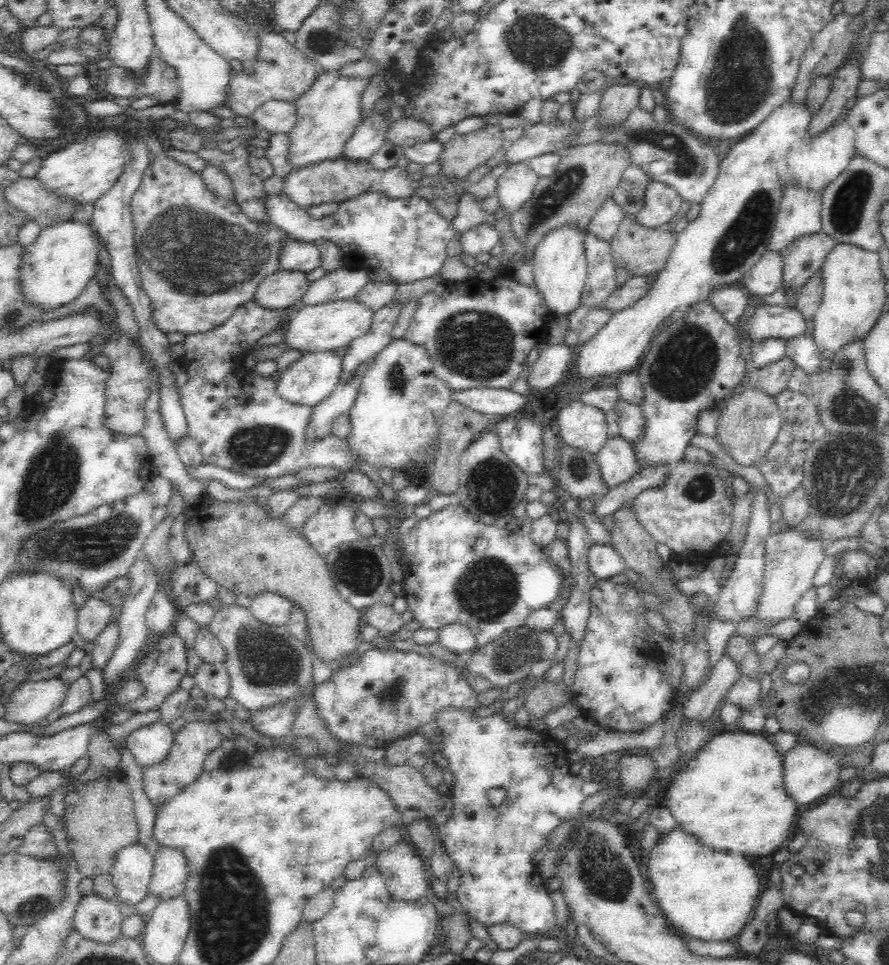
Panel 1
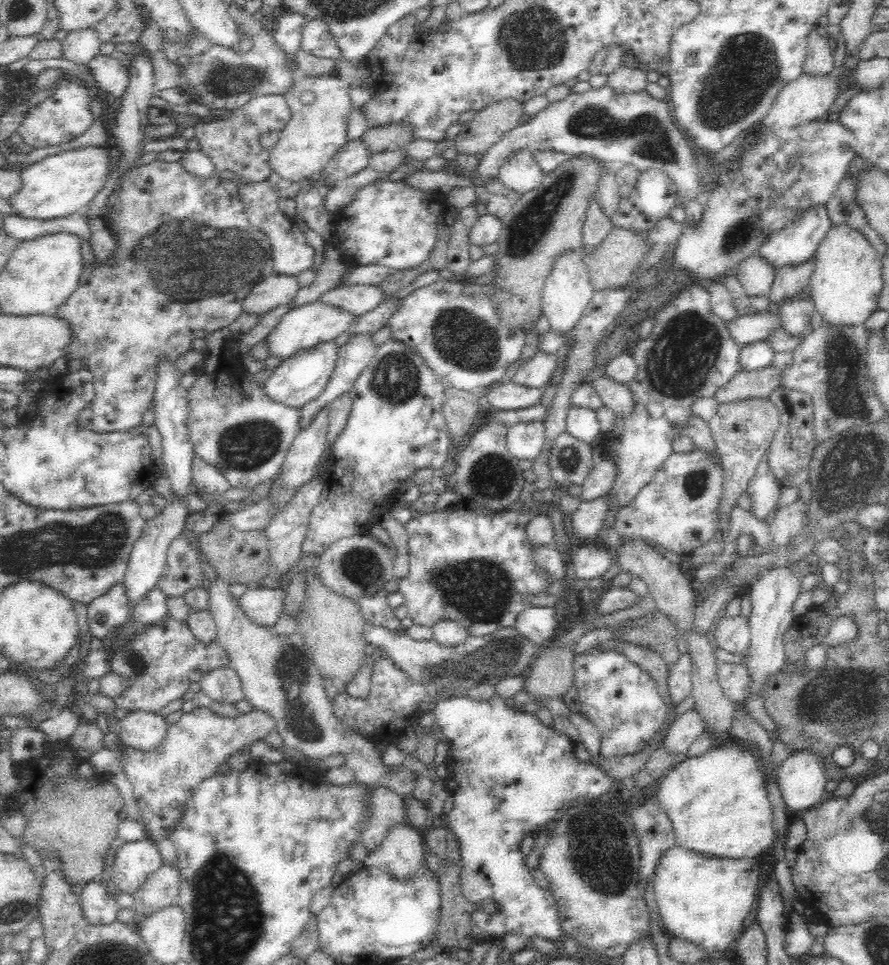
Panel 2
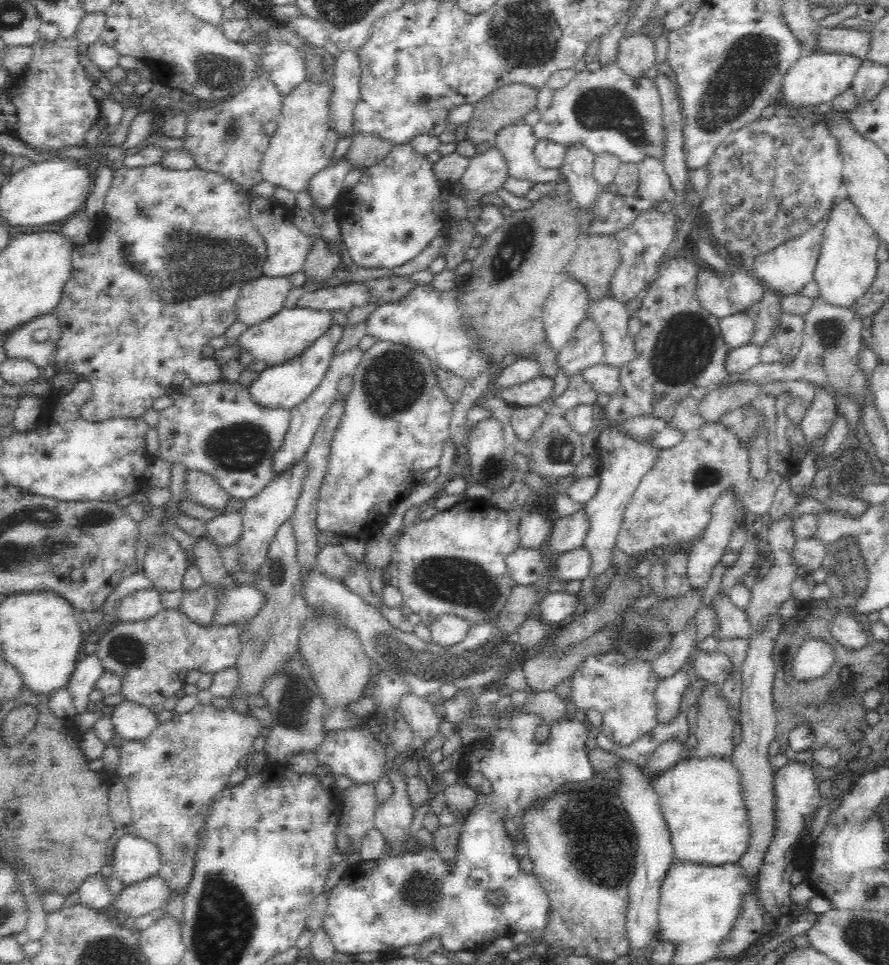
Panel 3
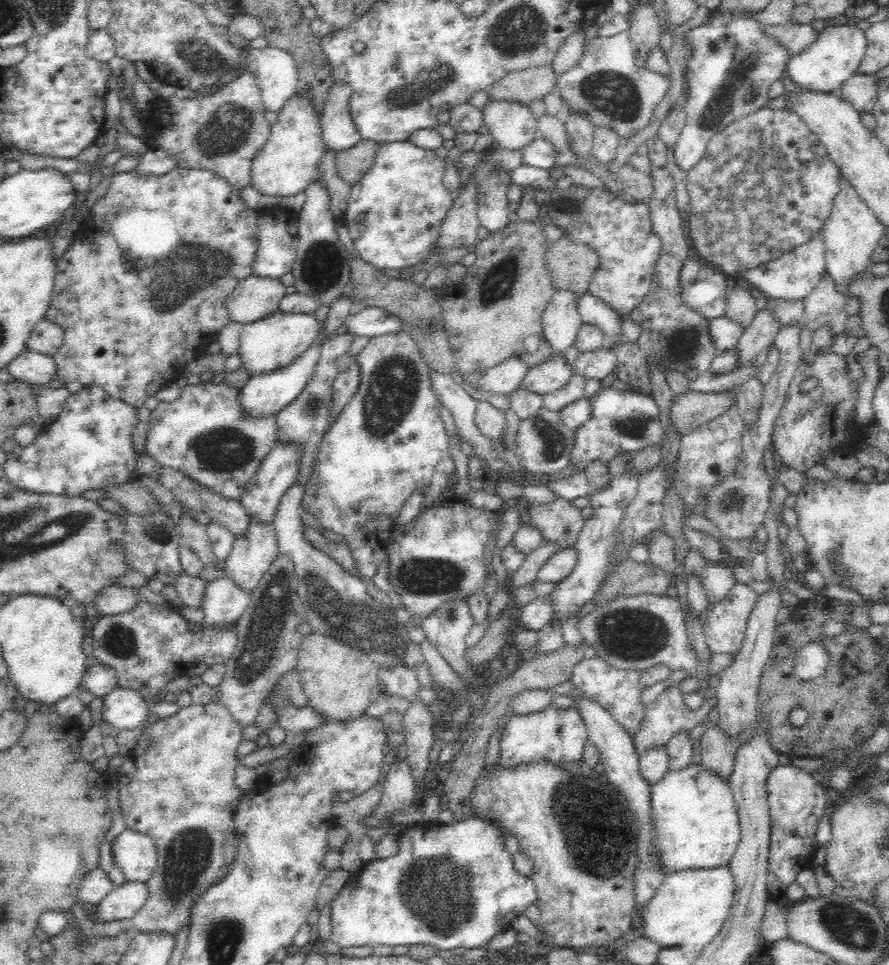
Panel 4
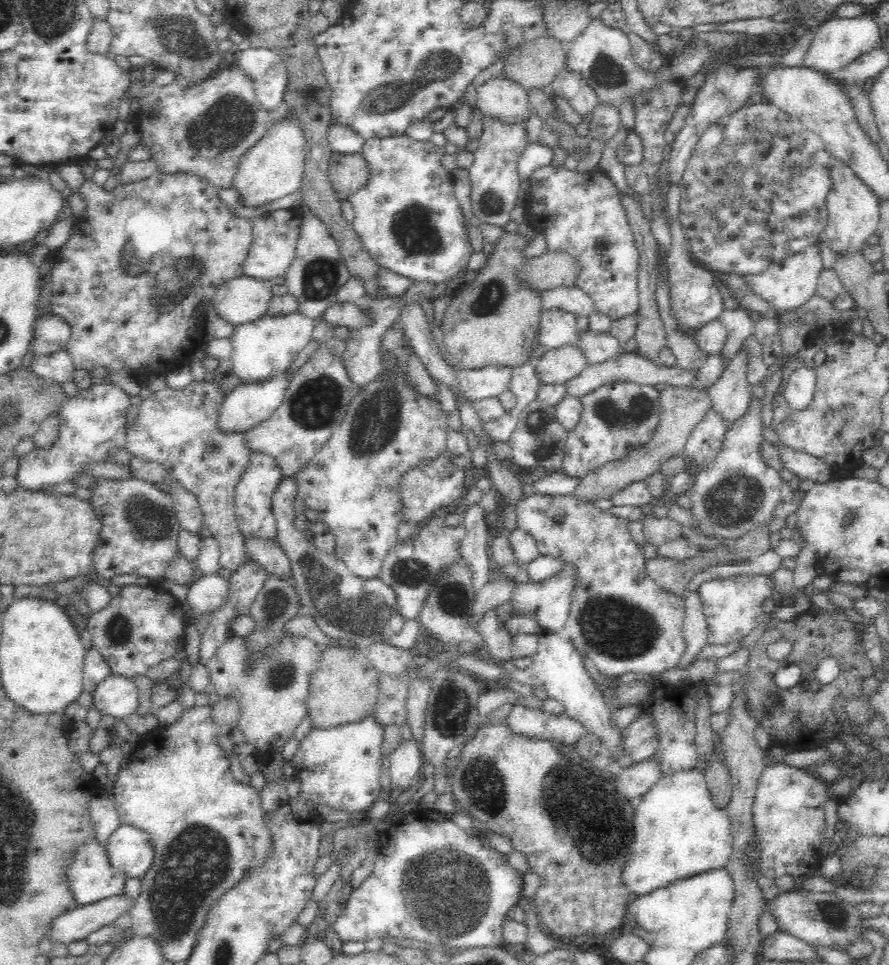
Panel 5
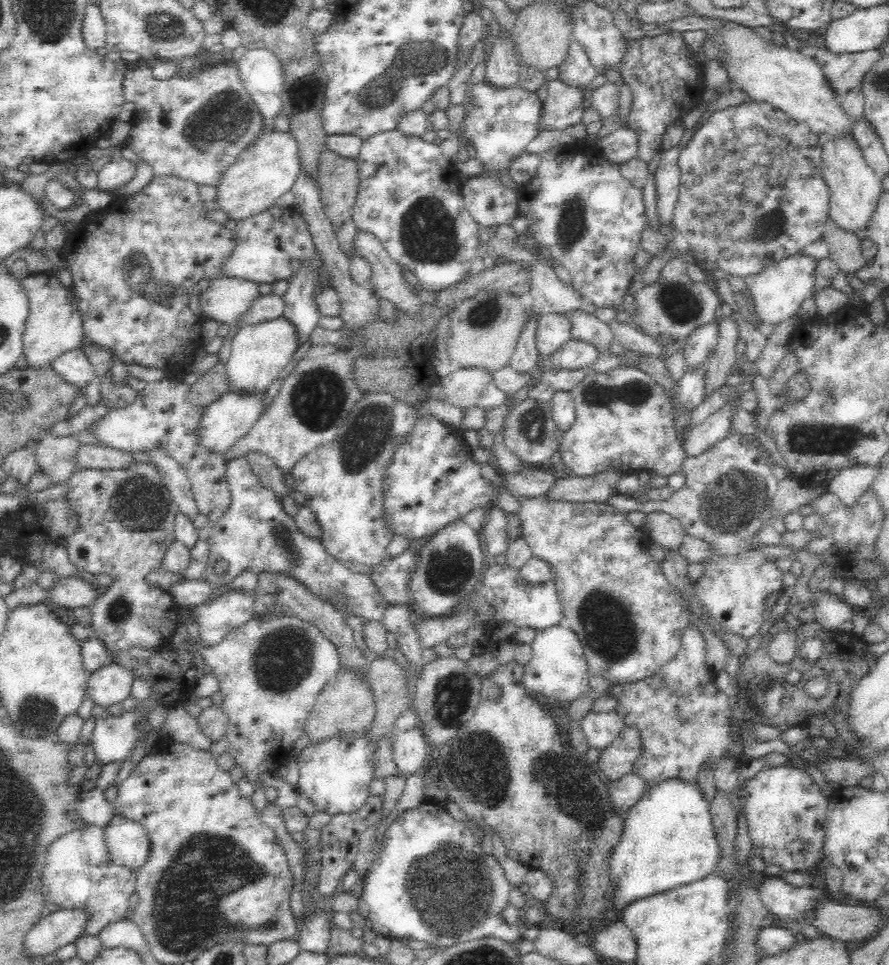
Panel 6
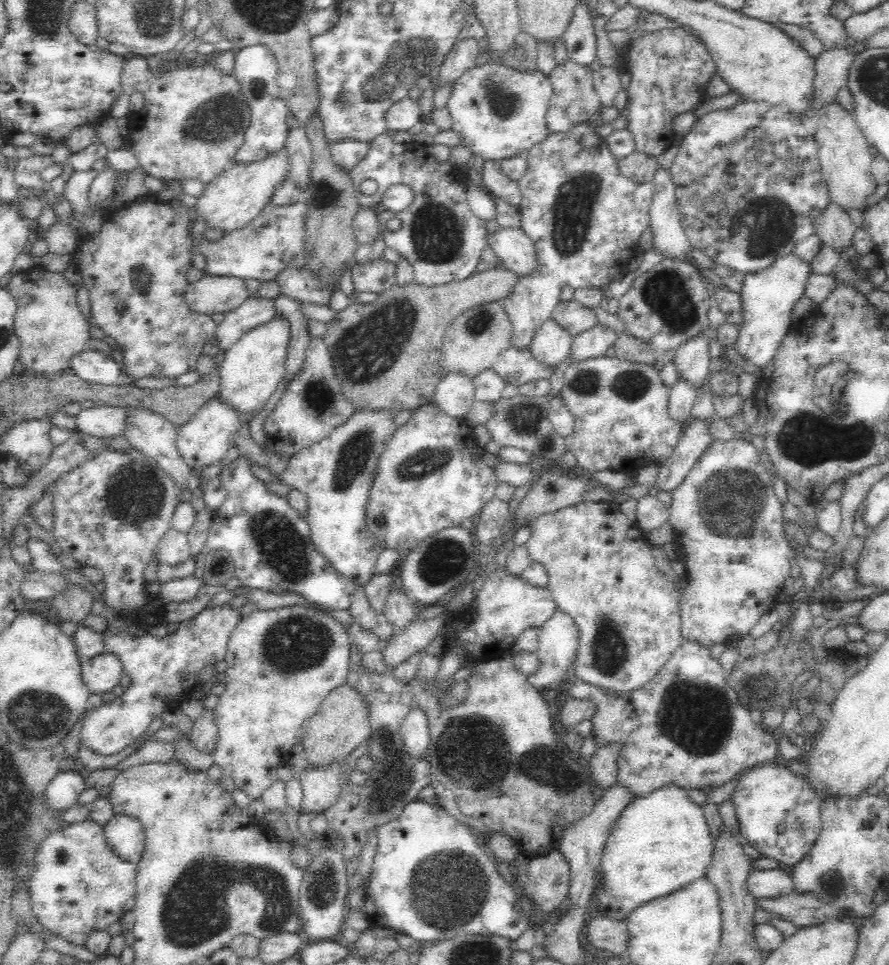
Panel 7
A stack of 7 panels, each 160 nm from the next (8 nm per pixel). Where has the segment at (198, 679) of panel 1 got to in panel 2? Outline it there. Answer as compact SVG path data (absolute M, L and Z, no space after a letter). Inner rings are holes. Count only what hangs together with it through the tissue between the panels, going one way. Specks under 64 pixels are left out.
M228 666L216 668L208 674L204 674L200 680L201 690L212 701L222 702L231 708L234 703L245 700L246 693L242 687L242 681L234 668Z

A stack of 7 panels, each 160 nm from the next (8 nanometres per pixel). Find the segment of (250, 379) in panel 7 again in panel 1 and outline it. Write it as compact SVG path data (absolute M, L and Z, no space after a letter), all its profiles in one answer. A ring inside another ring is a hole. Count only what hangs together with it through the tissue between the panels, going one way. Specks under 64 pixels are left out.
M353 297L344 300L331 300L320 304L302 304L297 313L287 323L283 337L284 346L290 350L300 352L332 352L350 344L350 340L364 336L372 324L372 311Z

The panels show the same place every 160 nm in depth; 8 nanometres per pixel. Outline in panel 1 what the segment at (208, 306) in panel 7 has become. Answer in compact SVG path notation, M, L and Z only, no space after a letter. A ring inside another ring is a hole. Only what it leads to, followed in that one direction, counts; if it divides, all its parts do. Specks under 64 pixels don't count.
M278 269L260 281L253 301L262 308L286 308L300 301L309 284L306 273Z

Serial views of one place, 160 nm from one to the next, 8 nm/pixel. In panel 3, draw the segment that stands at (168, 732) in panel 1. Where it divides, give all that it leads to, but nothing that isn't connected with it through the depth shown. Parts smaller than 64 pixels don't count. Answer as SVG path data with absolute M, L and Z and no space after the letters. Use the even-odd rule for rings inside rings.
M128 699L113 706L110 718L115 734L126 741L147 737L158 724L157 715L147 706Z

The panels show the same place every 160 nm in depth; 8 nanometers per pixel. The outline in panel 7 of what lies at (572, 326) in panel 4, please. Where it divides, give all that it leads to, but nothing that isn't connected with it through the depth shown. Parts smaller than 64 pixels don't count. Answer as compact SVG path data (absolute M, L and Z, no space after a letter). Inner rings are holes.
M550 318L536 330L529 350L541 366L554 369L561 362L571 360L572 342L573 336Z

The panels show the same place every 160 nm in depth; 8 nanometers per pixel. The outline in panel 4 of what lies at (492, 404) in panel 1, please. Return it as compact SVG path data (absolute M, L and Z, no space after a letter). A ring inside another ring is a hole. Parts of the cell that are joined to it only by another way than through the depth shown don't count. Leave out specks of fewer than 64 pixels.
M553 353L548 360L529 368L522 386L544 395L562 388L576 374L574 363L568 362L563 353Z

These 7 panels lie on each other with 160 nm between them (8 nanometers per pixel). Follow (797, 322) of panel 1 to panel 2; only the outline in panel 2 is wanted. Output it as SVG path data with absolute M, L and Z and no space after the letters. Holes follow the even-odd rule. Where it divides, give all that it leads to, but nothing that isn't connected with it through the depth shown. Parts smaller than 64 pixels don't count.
M760 311L756 315L736 316L734 320L726 322L732 339L740 347L756 341L767 341L780 325L777 311L770 312L768 315L766 312Z

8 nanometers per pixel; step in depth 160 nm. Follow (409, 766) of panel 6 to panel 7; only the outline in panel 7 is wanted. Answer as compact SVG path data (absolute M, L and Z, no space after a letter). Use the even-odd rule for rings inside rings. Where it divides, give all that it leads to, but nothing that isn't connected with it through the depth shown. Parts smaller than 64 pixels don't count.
M411 707L404 717L400 731L404 737L406 751L417 757L424 756L425 750L431 743L428 715L422 707Z

